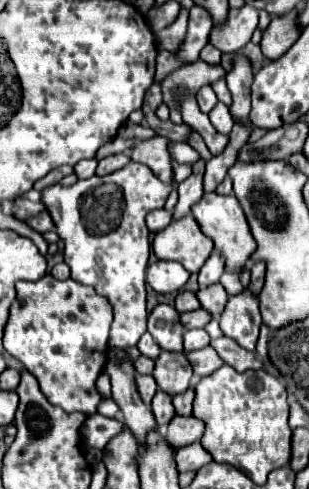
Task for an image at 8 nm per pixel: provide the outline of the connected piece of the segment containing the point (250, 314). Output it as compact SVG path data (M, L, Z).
M255 263L251 269L251 285L243 289L241 295L233 295L227 301L225 311L221 313L221 329L227 337L233 337L241 347L255 351L255 343L261 329L259 313L259 293L263 287L265 265Z

